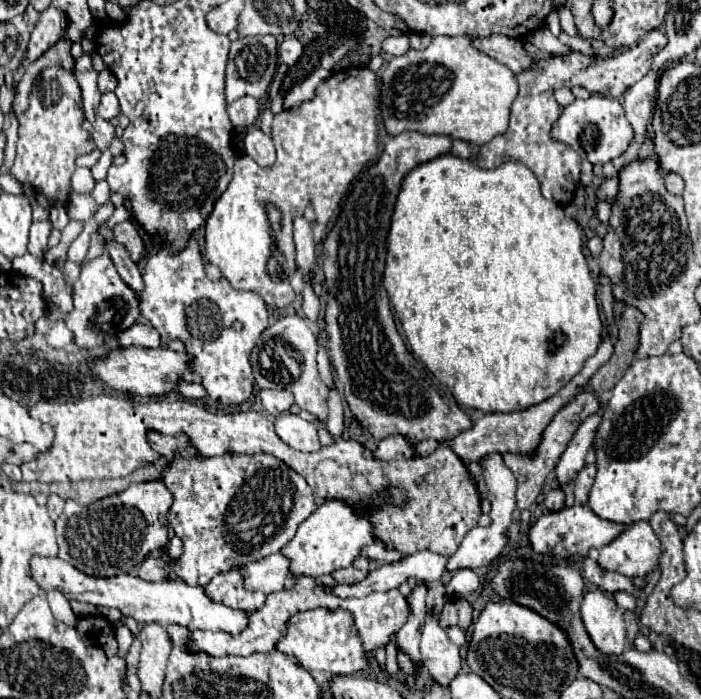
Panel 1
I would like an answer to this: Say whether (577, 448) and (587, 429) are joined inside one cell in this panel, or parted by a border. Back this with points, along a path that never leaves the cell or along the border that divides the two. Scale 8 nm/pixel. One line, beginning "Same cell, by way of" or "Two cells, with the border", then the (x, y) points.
Same cell, by way of (579, 449)

